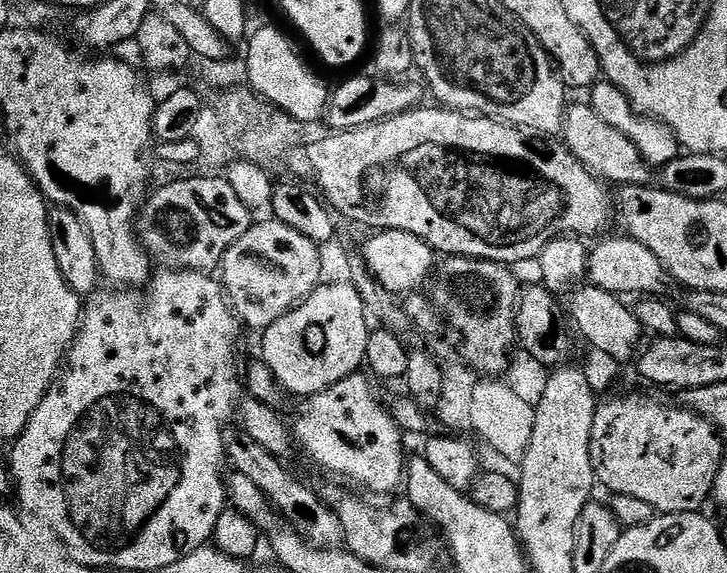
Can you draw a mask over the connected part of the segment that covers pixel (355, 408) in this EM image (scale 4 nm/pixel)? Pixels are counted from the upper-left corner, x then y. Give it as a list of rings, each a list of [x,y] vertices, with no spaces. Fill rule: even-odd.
[[[353,374],[342,378],[342,382],[334,382],[326,390],[307,397],[304,409],[300,412],[296,424],[294,420],[294,440],[300,448],[321,468],[332,476],[341,476],[352,484],[357,484],[365,493],[392,492],[402,484],[402,460],[404,444],[400,428],[394,422],[391,411],[380,405],[376,392],[372,389],[373,381],[367,375]]]

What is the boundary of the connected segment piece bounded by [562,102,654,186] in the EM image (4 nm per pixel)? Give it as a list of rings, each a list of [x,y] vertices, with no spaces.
[[[569,103],[564,114],[562,142],[570,150],[570,154],[574,154],[574,158],[578,158],[578,162],[586,166],[586,170],[590,170],[601,181],[609,185],[642,186],[653,183],[653,169],[644,161],[638,148],[630,142],[630,138],[626,138],[626,134],[622,134],[622,130],[614,130],[610,122],[598,118],[591,103]]]

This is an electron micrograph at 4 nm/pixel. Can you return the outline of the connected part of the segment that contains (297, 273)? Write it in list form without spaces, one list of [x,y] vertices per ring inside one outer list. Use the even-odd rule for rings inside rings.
[[[268,218],[265,224],[260,224],[260,222],[253,223],[252,228],[246,230],[246,234],[242,234],[242,238],[238,238],[238,242],[234,242],[234,246],[230,246],[230,250],[224,255],[223,265],[218,272],[219,279],[224,285],[224,295],[227,296],[228,303],[232,305],[233,312],[240,317],[241,325],[245,329],[257,328],[257,330],[263,330],[269,328],[271,324],[278,322],[278,318],[282,318],[287,312],[291,312],[293,308],[297,308],[313,290],[320,287],[322,283],[320,271],[324,268],[323,262],[320,261],[320,252],[322,252],[321,245],[315,244],[313,240],[306,238],[304,234],[298,234],[298,230],[290,230],[290,226],[286,226],[280,220]]]

